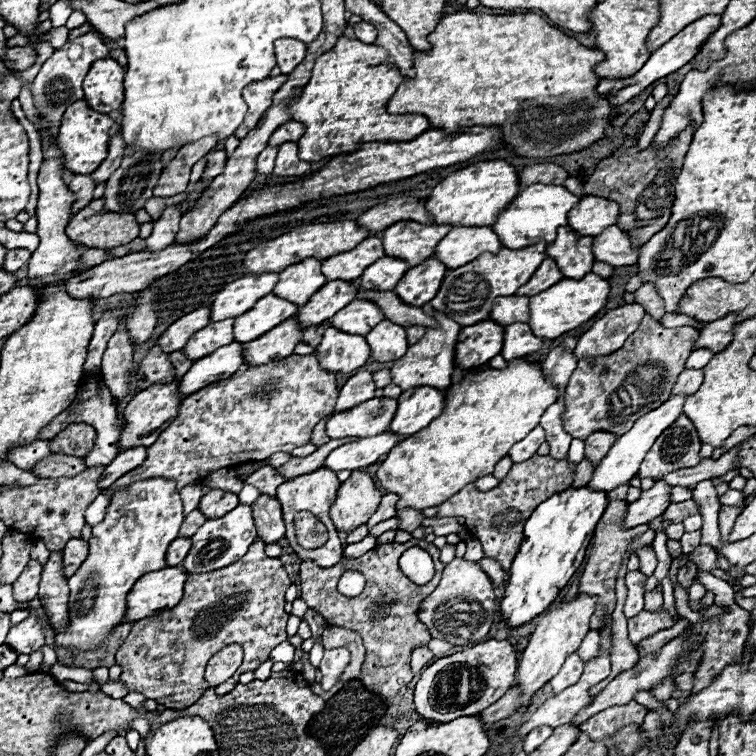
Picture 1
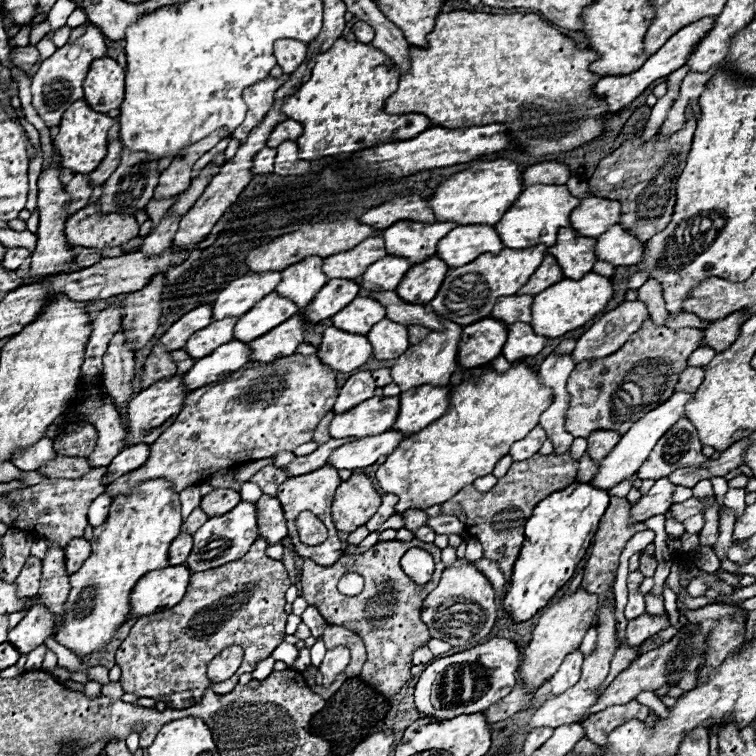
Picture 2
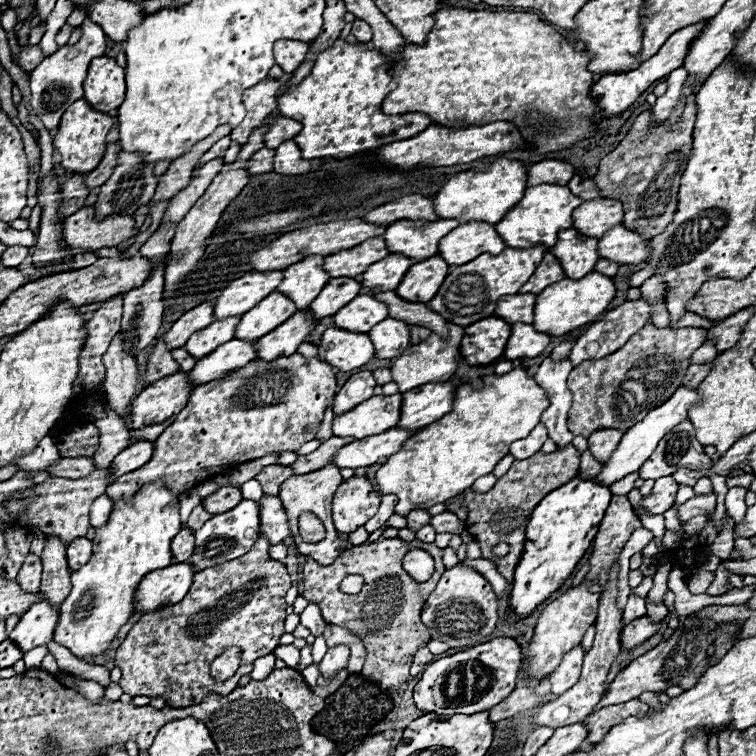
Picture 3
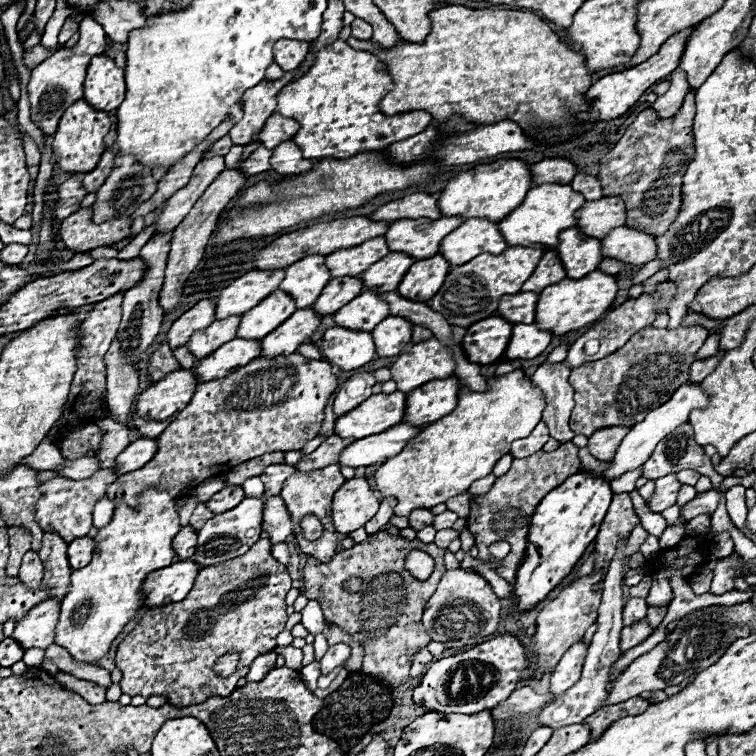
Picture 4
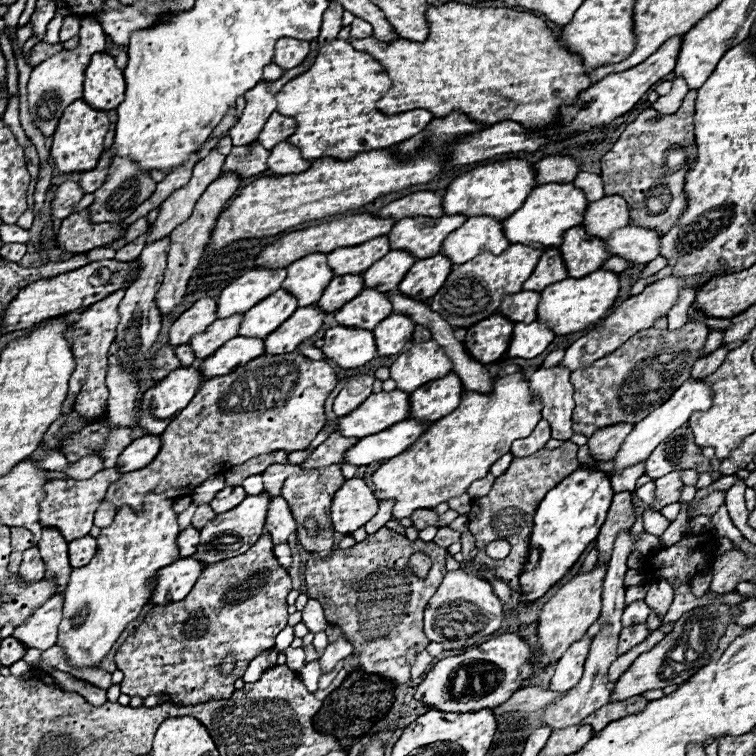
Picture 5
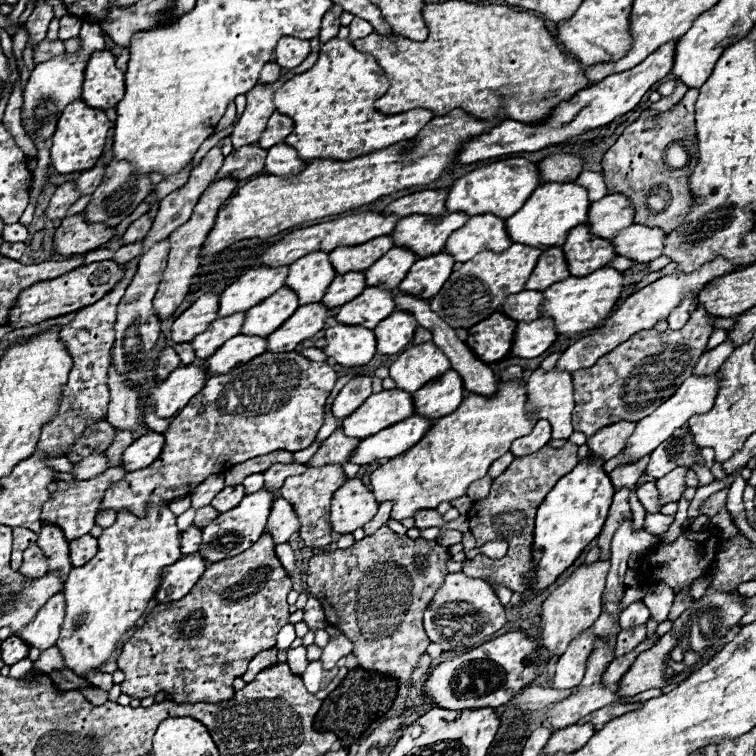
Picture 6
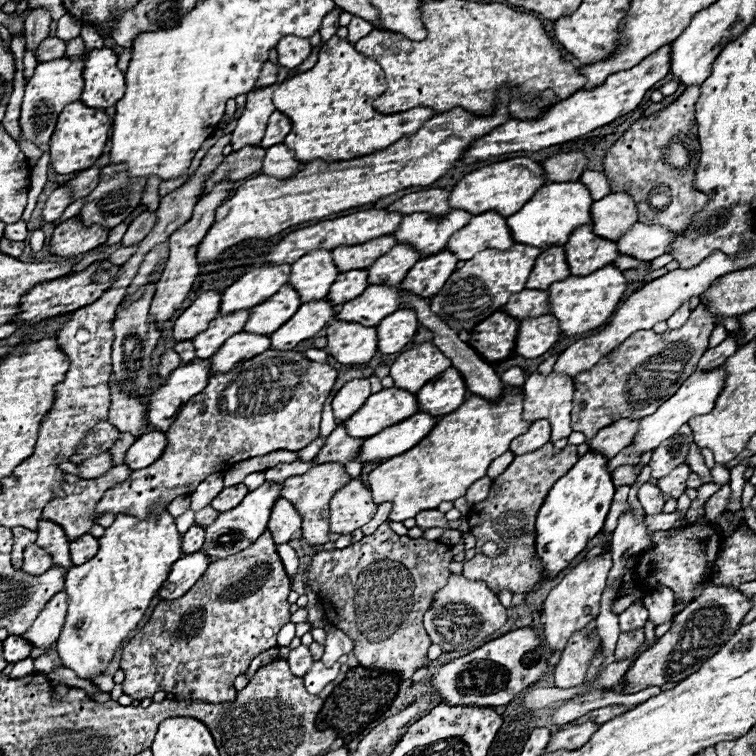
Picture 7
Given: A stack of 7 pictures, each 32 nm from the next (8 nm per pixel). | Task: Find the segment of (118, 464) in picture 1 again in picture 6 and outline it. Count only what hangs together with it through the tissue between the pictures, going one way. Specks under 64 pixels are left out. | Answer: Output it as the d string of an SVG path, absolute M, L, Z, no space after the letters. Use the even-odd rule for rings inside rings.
M148 432L146 436L134 440L134 444L130 444L126 448L126 452L122 456L122 466L128 472L146 468L162 454L162 448L164 448L164 434Z

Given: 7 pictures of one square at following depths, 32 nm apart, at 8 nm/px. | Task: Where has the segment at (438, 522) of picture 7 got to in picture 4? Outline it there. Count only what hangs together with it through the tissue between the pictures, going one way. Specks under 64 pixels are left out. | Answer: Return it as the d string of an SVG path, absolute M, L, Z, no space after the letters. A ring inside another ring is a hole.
M416 510L416 512L410 514L410 528L414 528L414 530L422 530L424 526L432 524L434 518L436 518L436 516L434 516L430 510Z

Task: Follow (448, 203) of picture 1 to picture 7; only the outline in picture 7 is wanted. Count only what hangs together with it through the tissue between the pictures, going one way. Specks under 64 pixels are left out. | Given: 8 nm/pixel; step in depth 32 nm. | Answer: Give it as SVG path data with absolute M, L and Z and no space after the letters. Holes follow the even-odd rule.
M510 158L502 160L490 166L484 166L480 170L474 170L466 174L452 190L450 194L450 206L466 210L470 214L482 214L496 210L500 216L512 216L516 214L544 184L546 184L546 172L540 162L534 162L530 158Z

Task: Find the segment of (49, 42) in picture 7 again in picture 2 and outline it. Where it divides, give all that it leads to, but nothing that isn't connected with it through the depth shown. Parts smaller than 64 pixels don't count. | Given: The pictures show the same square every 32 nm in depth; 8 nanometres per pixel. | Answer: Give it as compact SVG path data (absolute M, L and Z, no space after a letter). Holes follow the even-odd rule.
M20 46L10 52L10 58L12 58L14 66L18 66L20 70L26 72L40 62L40 52L36 50L36 46Z

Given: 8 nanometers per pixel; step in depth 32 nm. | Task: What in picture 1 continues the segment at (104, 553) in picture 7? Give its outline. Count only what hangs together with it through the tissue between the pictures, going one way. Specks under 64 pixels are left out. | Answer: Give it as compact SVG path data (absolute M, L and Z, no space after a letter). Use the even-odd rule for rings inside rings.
M150 478L148 482L136 482L136 486L128 486L124 494L112 494L106 516L100 524L92 528L90 554L80 570L68 578L70 584L70 600L68 600L68 628L56 634L56 644L76 648L82 652L96 650L102 642L108 640L112 630L124 622L126 616L126 596L136 584L138 578L152 570L166 568L166 550L174 538L178 538L178 530L182 524L182 500L176 492L176 484L166 478Z

